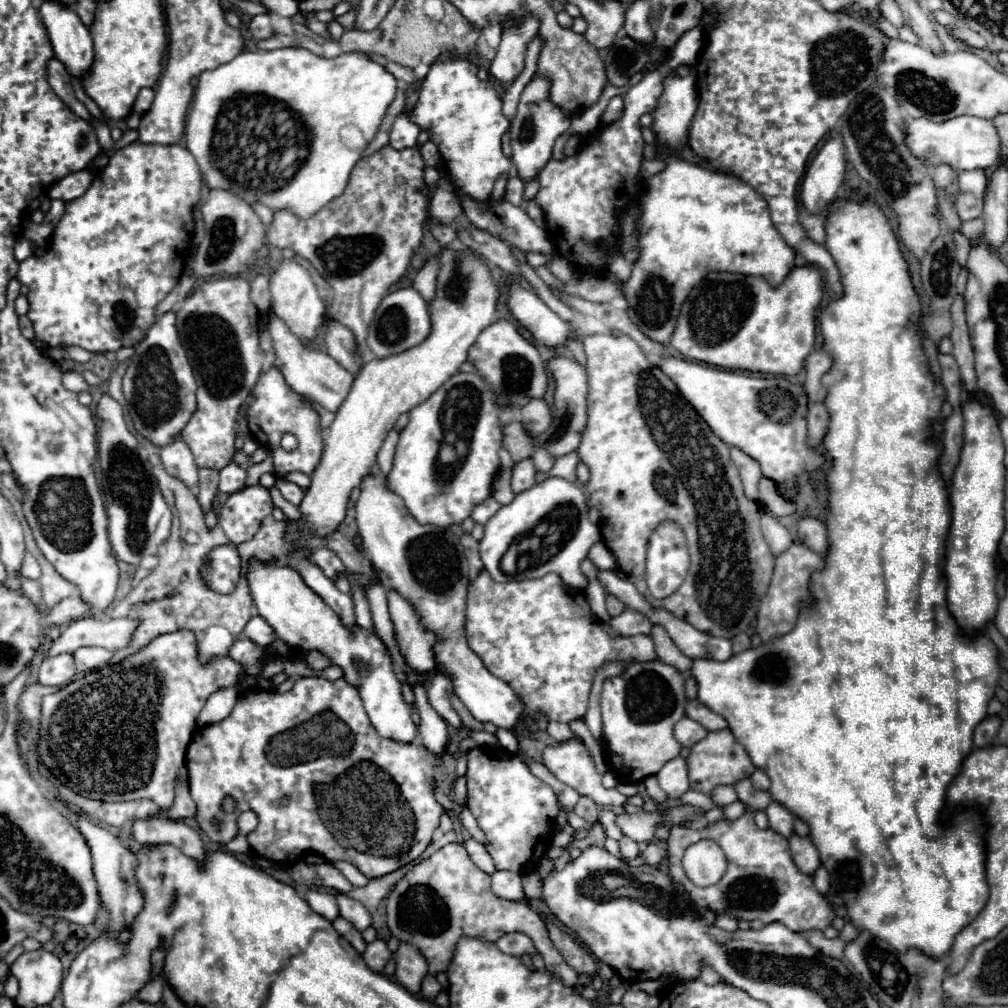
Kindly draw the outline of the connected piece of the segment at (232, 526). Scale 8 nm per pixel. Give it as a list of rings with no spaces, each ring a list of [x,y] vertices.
[[[261,485],[245,487],[232,494],[218,513],[218,525],[232,543],[252,539],[264,517],[272,515],[274,503],[270,491]]]

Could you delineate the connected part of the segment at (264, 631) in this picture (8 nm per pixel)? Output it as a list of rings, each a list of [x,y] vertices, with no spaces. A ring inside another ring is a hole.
[[[252,617],[246,627],[244,627],[244,637],[248,637],[250,641],[254,641],[256,645],[264,647],[264,645],[270,645],[274,639],[276,639],[276,633],[274,629],[262,619],[262,617]]]

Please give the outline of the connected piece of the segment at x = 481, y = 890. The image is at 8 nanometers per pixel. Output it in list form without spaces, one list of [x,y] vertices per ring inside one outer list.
[[[450,843],[436,851],[432,857],[414,865],[392,889],[388,897],[388,927],[400,939],[416,945],[426,957],[430,973],[442,973],[448,969],[456,941],[462,935],[484,937],[496,941],[504,933],[520,931],[534,941],[538,953],[542,953],[546,969],[556,973],[566,985],[578,983],[578,973],[564,961],[560,951],[552,945],[548,931],[540,915],[526,901],[506,901],[490,891],[490,875],[480,871],[468,857],[460,843]]]

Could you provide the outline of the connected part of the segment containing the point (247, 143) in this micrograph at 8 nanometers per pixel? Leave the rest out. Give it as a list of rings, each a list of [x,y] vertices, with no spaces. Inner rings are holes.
[[[288,47],[288,49],[274,49],[274,51],[242,51],[232,61],[220,65],[218,69],[204,71],[198,79],[196,93],[193,94],[191,106],[188,110],[184,131],[186,149],[192,153],[196,163],[200,165],[202,179],[206,181],[208,189],[224,189],[238,197],[242,197],[248,205],[262,203],[274,211],[286,209],[298,217],[312,217],[320,211],[328,201],[338,197],[350,179],[354,165],[362,159],[368,143],[378,133],[382,117],[396,95],[396,79],[378,63],[372,63],[368,55],[362,53],[344,53],[334,59],[324,59],[308,49]],[[260,95],[268,99],[284,103],[292,115],[306,127],[310,135],[308,157],[298,169],[298,173],[286,181],[284,187],[274,189],[270,183],[270,173],[260,165],[256,157],[256,147],[260,139],[254,135],[250,123],[254,123],[252,107],[258,107],[256,117],[260,119]]]

